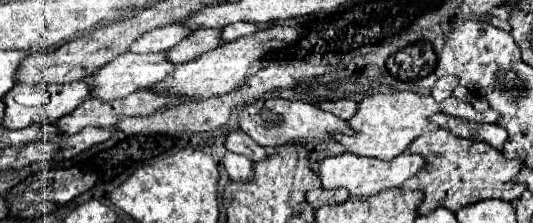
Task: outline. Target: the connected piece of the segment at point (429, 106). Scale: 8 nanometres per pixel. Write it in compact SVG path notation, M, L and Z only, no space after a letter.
M399 91L399 93L391 93L391 95L371 95L371 97L363 99L359 103L359 113L347 121L351 125L351 129L355 129L357 135L353 135L353 137L335 135L335 139L349 153L363 155L363 157L375 157L375 159L395 159L399 153L403 153L403 147L407 147L411 141L415 141L425 131L435 129L429 121L429 115L447 113L447 115L461 117L461 113L457 113L453 107L459 107L463 111L467 107L467 119L475 121L475 123L495 123L499 119L499 113L495 113L493 109L479 113L473 109L471 103L459 103L455 99L447 99L447 101L437 103L435 99L431 99L431 95L419 95L413 91Z

